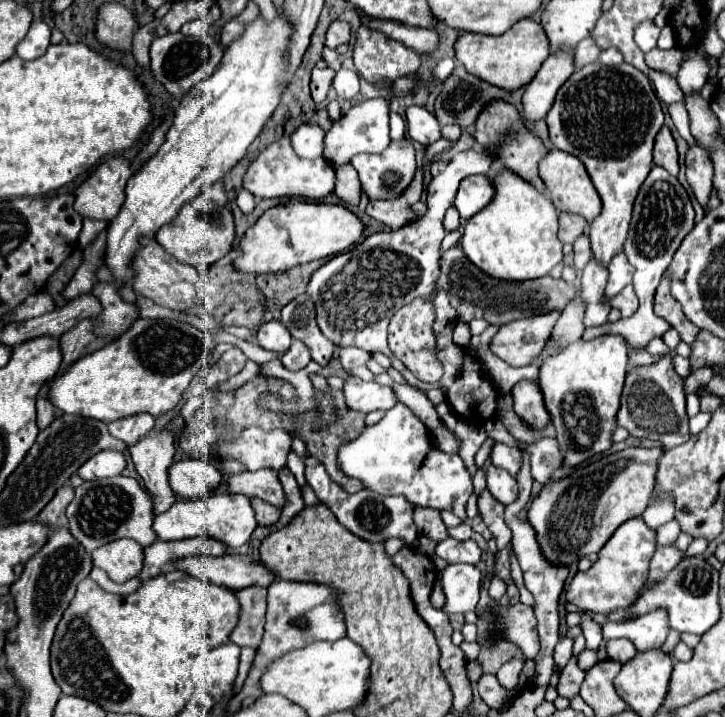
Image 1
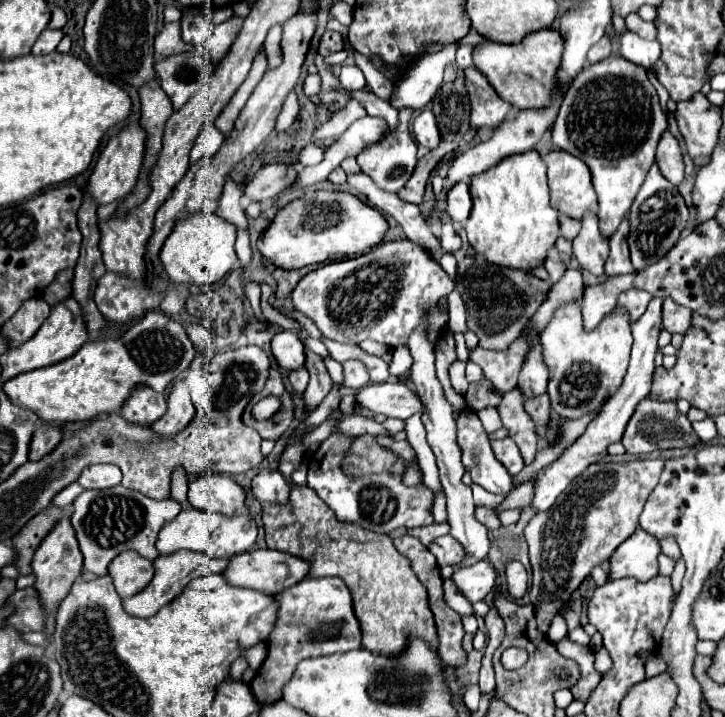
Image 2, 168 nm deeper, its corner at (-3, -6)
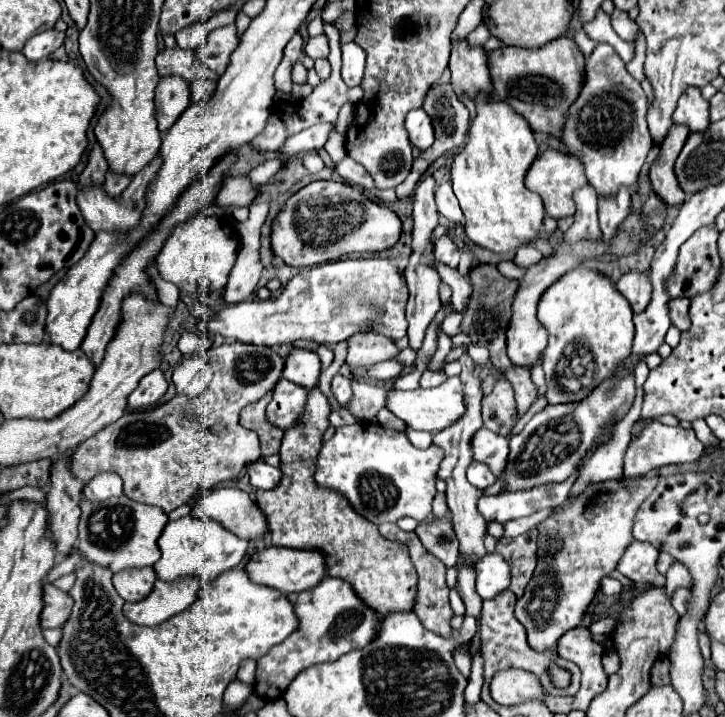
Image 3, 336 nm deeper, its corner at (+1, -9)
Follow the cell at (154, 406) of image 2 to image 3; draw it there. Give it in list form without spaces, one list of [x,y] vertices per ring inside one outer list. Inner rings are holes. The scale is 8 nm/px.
[[[155,369],[151,373],[147,373],[137,389],[129,395],[129,409],[131,411],[139,411],[139,409],[149,409],[153,405],[157,405],[163,397],[163,393],[167,391],[167,381],[163,377],[161,369]]]

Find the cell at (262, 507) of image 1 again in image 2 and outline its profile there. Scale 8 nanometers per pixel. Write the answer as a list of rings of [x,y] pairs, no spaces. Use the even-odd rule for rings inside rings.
[[[259,470],[251,482],[251,490],[261,504],[285,504],[289,498],[289,482],[279,470]]]

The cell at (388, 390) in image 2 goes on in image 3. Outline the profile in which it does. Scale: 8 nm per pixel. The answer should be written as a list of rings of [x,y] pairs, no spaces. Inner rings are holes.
[[[451,377],[443,385],[439,385],[435,389],[389,391],[387,393],[387,405],[385,407],[391,413],[395,413],[399,419],[403,419],[411,429],[429,431],[429,433],[443,431],[443,429],[451,427],[451,423],[455,423],[455,419],[459,419],[459,415],[463,415],[463,411],[465,411],[461,381],[459,381],[459,377]],[[455,413],[459,413],[459,415],[455,415]]]

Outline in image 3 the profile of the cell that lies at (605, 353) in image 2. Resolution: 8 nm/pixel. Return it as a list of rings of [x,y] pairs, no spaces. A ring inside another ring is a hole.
[[[575,267],[561,275],[541,295],[537,317],[549,329],[549,345],[543,359],[547,377],[545,397],[549,403],[571,403],[587,397],[631,351],[633,311],[611,277],[597,269]]]

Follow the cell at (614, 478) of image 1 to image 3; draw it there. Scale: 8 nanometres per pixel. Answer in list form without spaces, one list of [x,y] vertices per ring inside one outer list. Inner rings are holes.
[[[657,477],[625,481],[629,483],[629,489],[625,489],[621,481],[589,485],[583,495],[575,501],[567,501],[567,505],[561,505],[555,515],[539,523],[539,563],[515,607],[515,615],[521,625],[525,625],[529,645],[535,651],[557,653],[557,641],[561,635],[583,623],[591,601],[601,589],[601,579],[615,571],[619,559],[633,541],[633,517],[639,505],[655,489]]]

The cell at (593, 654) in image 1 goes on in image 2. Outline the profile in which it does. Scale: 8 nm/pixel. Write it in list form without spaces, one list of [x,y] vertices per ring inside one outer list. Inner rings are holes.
[[[601,648],[597,654],[595,654],[595,670],[597,672],[607,672],[611,668],[611,656],[607,654],[605,648]]]

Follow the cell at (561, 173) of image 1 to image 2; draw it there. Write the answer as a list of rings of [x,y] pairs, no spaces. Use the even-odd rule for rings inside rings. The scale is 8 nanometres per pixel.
[[[563,150],[549,152],[543,162],[547,164],[551,206],[557,212],[575,220],[581,220],[583,212],[597,214],[597,196],[585,162]]]

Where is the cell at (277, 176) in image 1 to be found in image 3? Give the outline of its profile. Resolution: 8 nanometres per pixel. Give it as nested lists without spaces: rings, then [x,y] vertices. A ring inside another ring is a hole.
[[[227,175],[227,179],[223,179],[223,187],[219,189],[219,195],[215,195],[215,205],[249,207],[257,195],[259,195],[259,191],[255,191],[251,187],[247,177]]]

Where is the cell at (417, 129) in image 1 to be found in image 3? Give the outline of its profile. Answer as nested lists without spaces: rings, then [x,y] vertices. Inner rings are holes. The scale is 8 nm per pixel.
[[[423,109],[409,111],[405,117],[405,129],[409,133],[409,141],[419,149],[429,149],[433,145],[433,125],[429,115]]]

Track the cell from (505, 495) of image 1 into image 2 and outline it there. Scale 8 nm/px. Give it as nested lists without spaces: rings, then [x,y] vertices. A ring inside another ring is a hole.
[[[465,410],[457,416],[457,444],[461,446],[463,466],[475,484],[481,484],[491,494],[511,494],[513,478],[493,456],[487,432],[481,426],[477,412]]]

